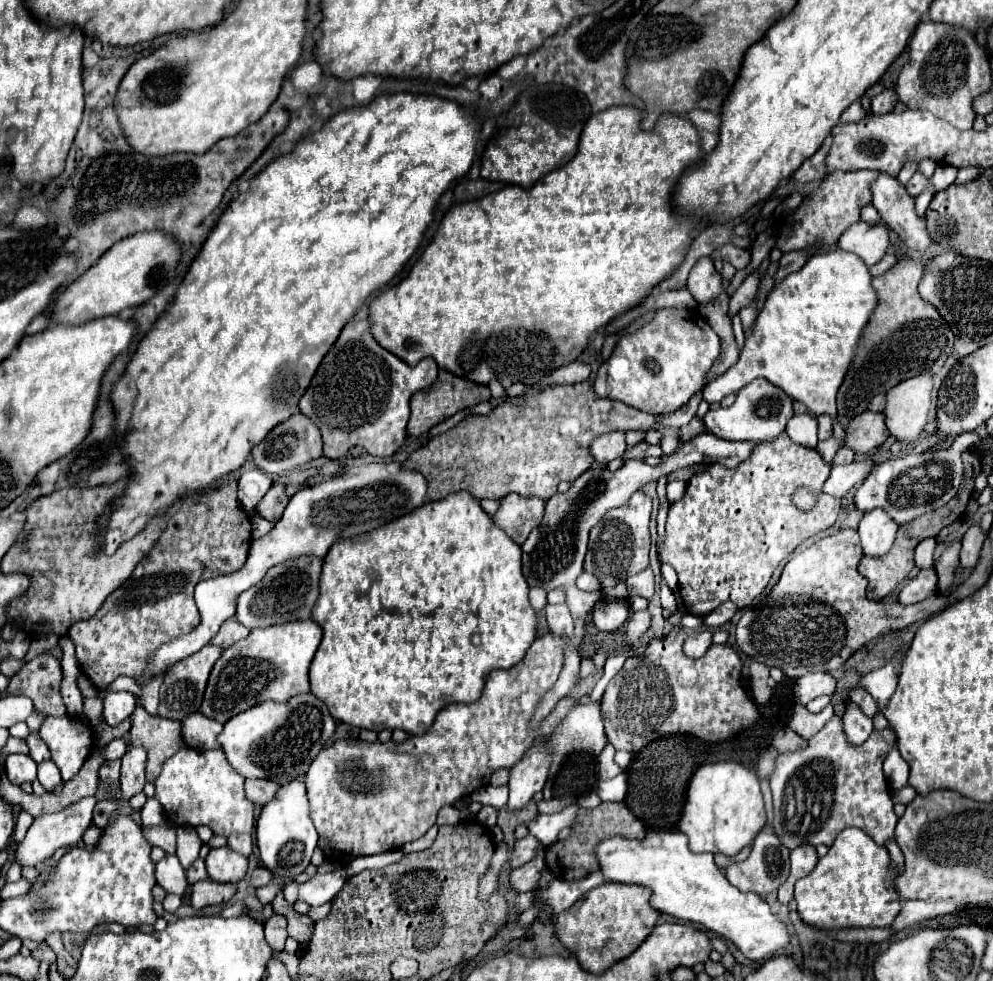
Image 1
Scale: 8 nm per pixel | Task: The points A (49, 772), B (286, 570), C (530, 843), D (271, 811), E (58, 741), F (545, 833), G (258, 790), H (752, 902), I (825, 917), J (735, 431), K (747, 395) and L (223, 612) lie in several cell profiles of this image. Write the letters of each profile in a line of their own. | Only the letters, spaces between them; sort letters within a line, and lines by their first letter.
A
B
C
D
E
F
G
H
I
J K
L

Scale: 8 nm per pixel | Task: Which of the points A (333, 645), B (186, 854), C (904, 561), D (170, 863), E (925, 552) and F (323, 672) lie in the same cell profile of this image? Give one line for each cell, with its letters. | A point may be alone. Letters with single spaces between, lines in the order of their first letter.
A F
B
C
D
E

